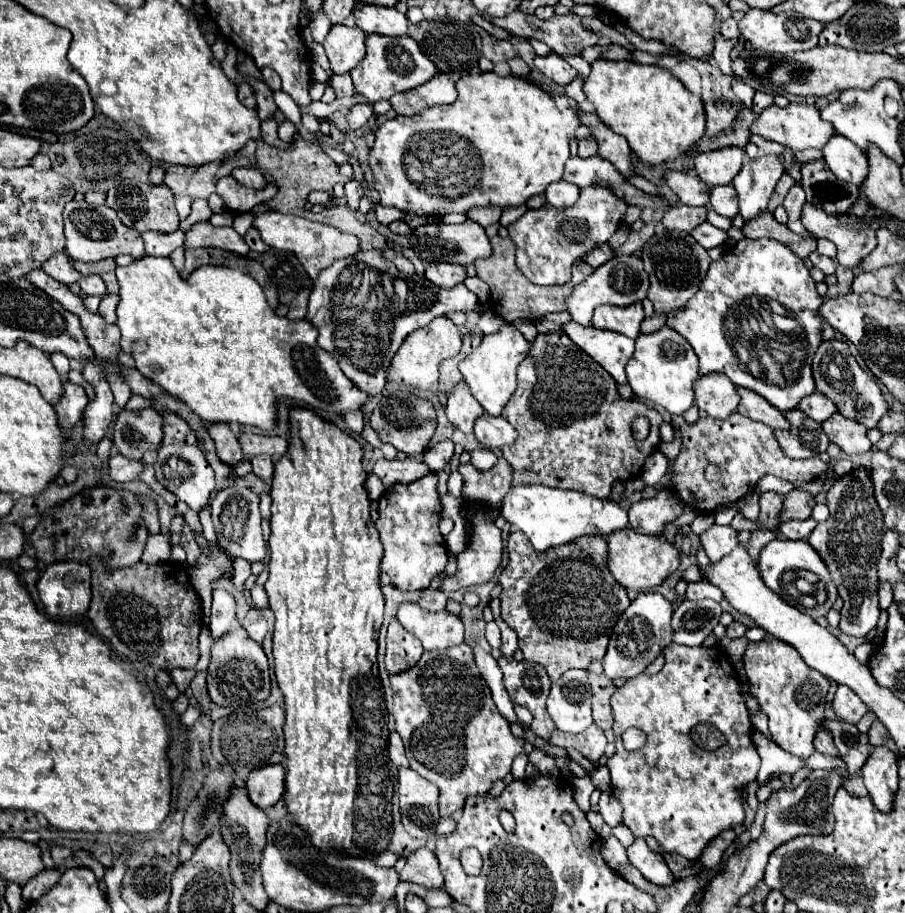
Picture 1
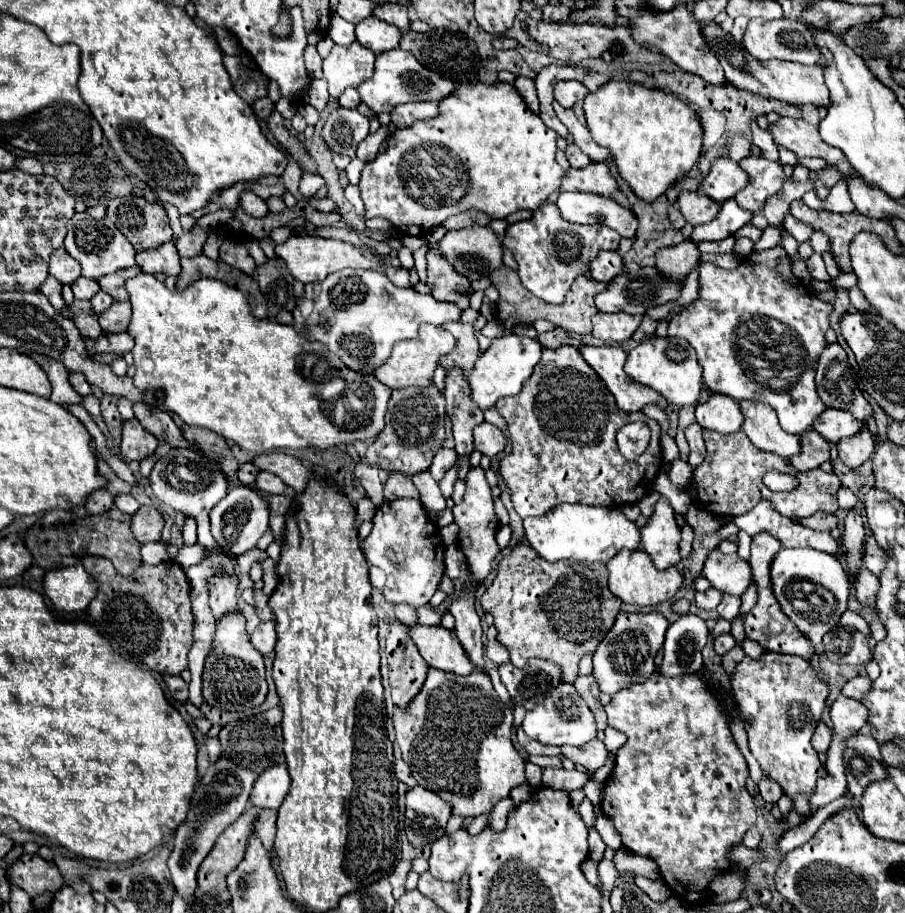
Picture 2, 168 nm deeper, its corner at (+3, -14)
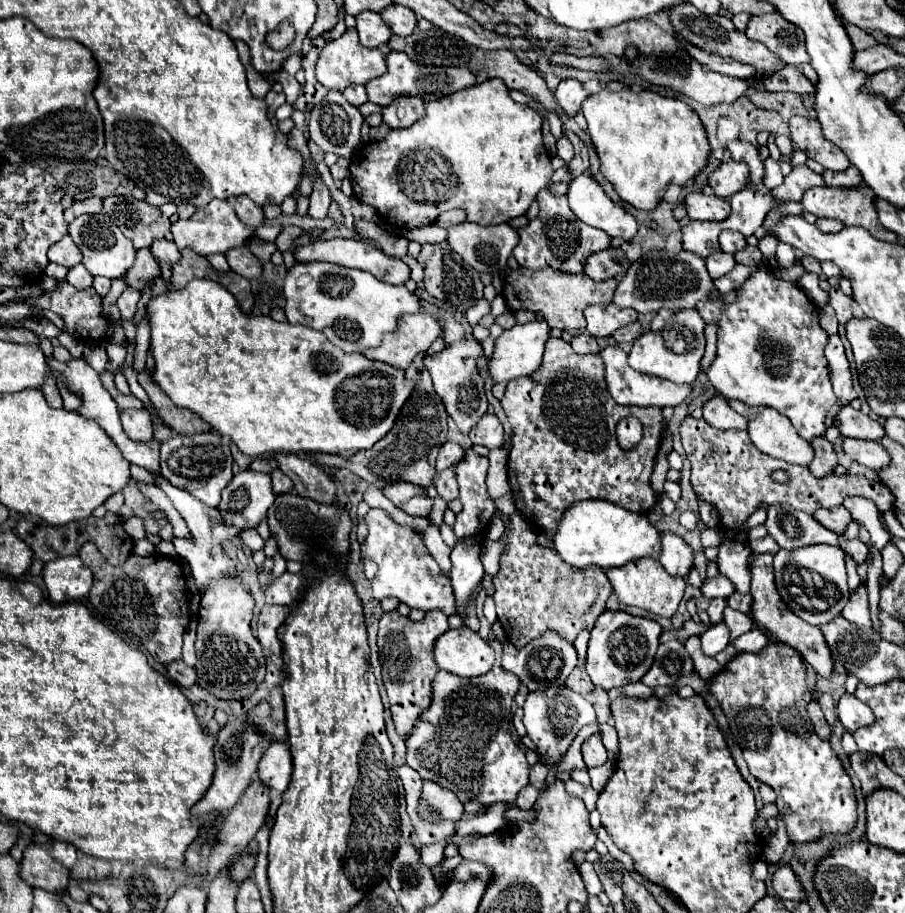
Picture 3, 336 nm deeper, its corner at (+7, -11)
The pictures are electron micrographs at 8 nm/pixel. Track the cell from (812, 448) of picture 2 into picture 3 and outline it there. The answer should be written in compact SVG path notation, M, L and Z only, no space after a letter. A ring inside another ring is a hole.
M822 436L820 440L812 440L810 442L816 456L812 460L812 464L808 466L810 472L816 476L816 478L824 478L824 476L830 476L834 472L834 468L838 466L838 458L836 458L836 452L832 448L832 444Z

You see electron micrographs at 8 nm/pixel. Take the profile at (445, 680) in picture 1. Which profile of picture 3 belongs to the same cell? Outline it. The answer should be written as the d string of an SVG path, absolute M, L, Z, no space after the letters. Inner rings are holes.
M500 664L478 678L460 678L444 670L436 676L434 702L424 716L416 722L412 736L406 740L406 760L408 766L420 772L424 780L432 780L452 790L464 804L470 800L494 804L494 802L516 802L518 792L528 784L530 764L526 762L524 750L512 740L510 720L512 720L512 702L518 692L520 680L516 674L506 672Z

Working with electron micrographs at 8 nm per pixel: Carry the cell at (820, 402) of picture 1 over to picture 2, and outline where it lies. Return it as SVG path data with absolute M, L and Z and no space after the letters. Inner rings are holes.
M826 409L812 425L814 431L818 431L826 441L836 443L838 439L852 437L862 429L862 423L858 423L852 413L840 411L840 409Z

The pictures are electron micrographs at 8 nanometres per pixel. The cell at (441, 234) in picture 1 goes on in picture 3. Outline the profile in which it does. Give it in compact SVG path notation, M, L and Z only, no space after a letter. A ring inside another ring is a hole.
M462 222L462 224L448 228L448 244L456 254L460 254L478 272L500 274L506 268L506 260L510 258L514 246L518 244L518 230L512 228L510 224L480 226L480 224L472 224L472 222Z

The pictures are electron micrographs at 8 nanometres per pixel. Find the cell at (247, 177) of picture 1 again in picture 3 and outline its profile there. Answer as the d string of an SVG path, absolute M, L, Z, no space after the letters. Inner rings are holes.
M238 196L234 202L234 212L236 216L246 224L246 226L260 226L264 222L264 212L258 204L254 204L252 200L248 200L248 196Z

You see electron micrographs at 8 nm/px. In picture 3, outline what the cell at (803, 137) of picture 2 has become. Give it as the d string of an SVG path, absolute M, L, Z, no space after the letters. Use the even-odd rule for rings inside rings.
M794 116L790 120L790 136L796 148L806 152L808 158L820 162L824 168L844 170L850 166L850 160L844 156L844 152L840 152L840 148L836 148L836 144L824 136L818 120Z

